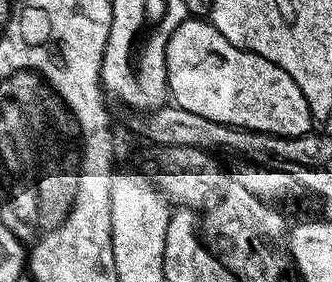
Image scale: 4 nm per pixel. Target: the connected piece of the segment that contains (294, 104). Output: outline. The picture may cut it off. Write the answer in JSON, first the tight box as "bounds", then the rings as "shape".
{"bounds":[164,18,314,136],"shape":[[[187,18],[175,29],[167,42],[164,64],[172,103],[191,110],[191,114],[203,114],[211,122],[276,136],[305,136],[314,127],[307,98],[295,86],[295,78],[275,66],[275,62],[231,46],[208,19]]]}

